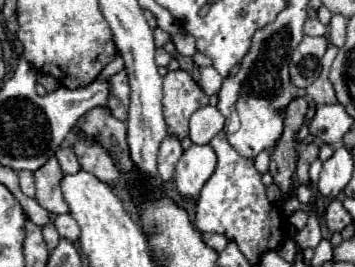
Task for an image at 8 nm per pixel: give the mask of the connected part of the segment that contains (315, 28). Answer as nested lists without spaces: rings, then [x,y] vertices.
[[[308,19],[308,23],[304,25],[304,33],[312,35],[312,37],[324,37],[324,35],[328,35],[328,29],[318,19]]]

